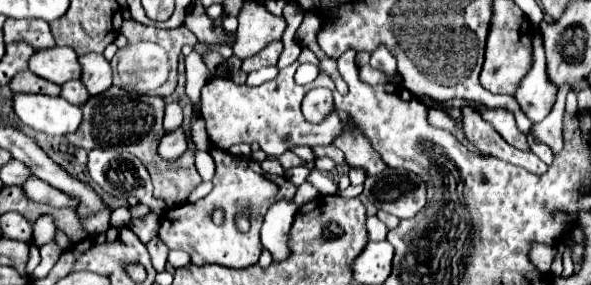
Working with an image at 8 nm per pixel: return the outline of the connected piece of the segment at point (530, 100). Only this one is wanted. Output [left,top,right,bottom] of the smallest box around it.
[517,35,557,121]

